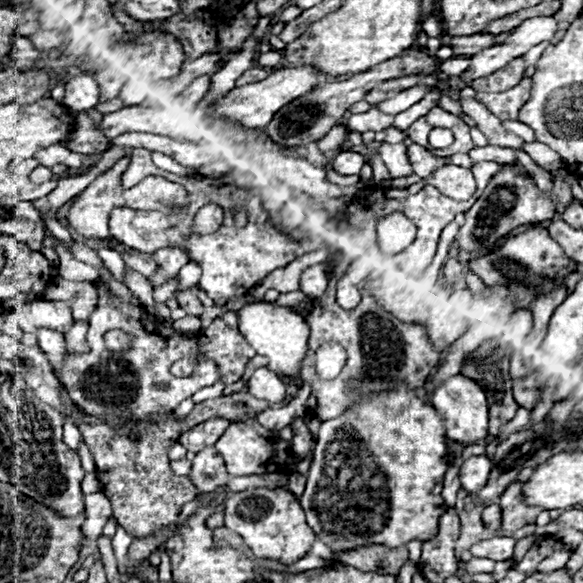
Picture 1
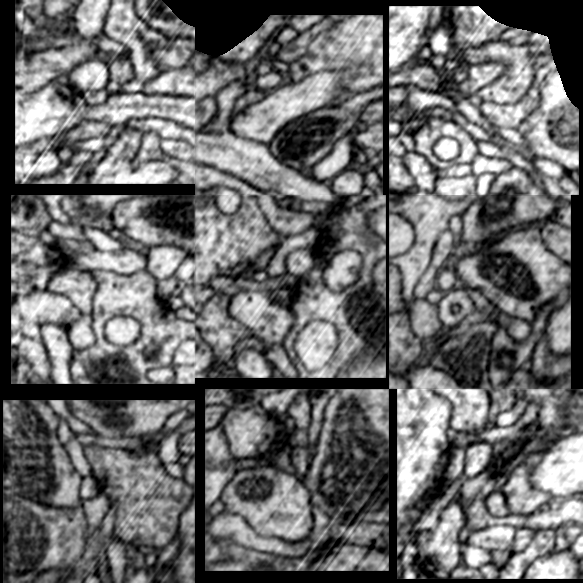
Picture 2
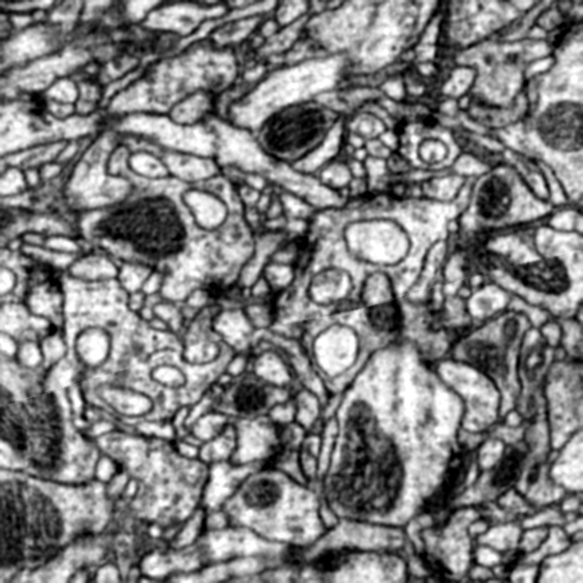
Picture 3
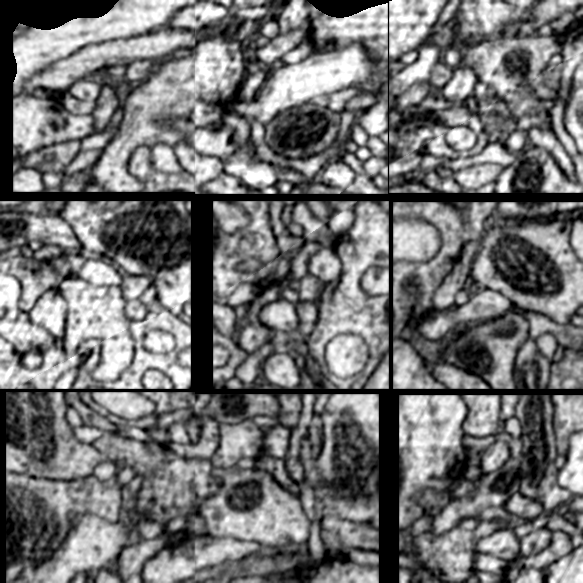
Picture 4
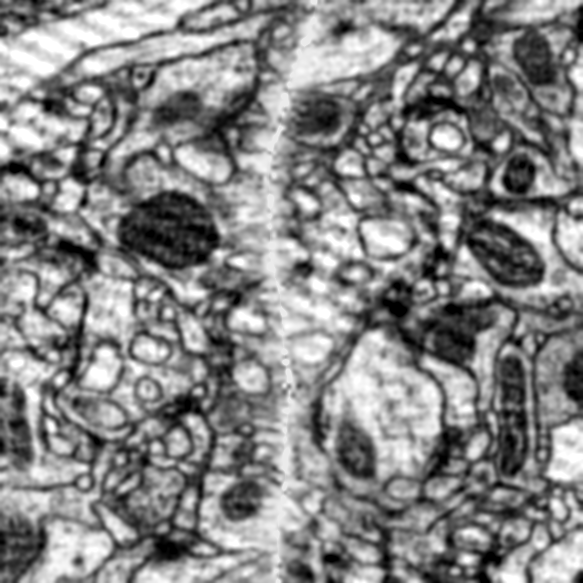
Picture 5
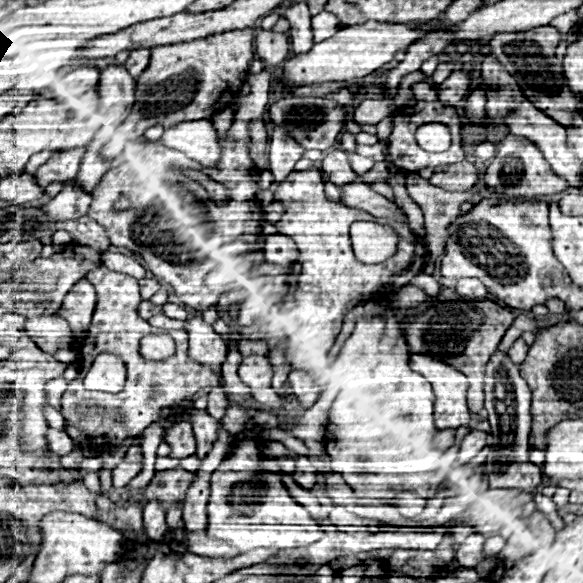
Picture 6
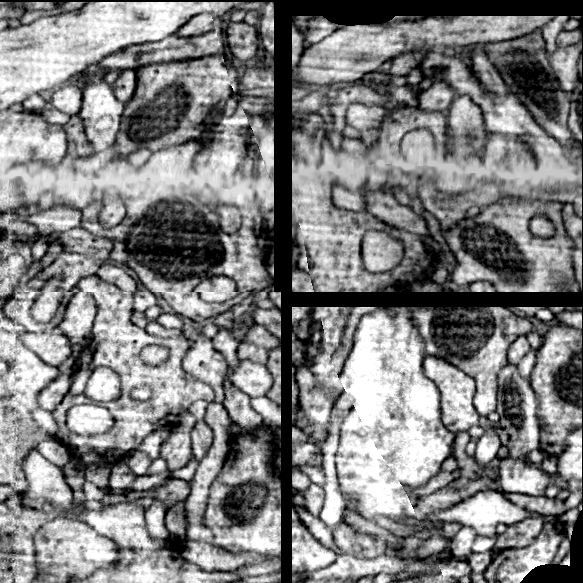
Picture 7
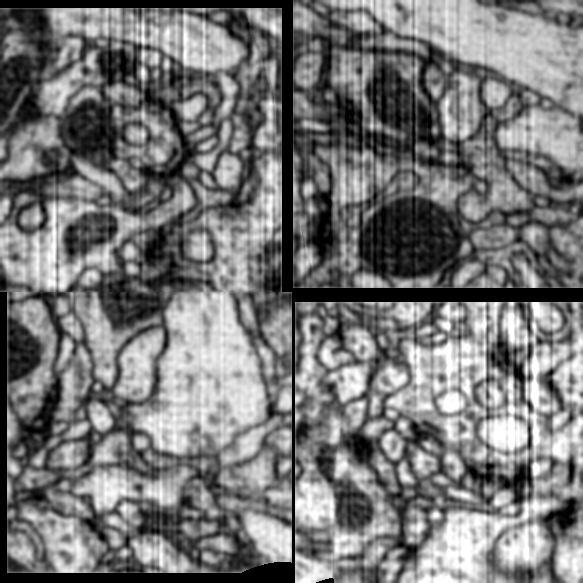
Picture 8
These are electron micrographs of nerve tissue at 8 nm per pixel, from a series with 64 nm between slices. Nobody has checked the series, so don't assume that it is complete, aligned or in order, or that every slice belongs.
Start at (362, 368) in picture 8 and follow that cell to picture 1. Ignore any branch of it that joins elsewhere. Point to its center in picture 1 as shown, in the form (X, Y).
(264, 385)

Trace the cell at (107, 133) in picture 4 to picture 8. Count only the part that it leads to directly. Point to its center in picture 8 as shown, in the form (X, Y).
(459, 112)

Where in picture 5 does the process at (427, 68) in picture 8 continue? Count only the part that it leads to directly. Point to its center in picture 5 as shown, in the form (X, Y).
(141, 77)

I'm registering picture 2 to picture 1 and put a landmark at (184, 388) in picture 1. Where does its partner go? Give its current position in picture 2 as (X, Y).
(187, 377)

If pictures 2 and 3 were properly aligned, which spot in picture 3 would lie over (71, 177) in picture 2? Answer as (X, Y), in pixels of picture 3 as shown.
(38, 192)

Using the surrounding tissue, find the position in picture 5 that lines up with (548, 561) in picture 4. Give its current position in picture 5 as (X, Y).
(527, 553)

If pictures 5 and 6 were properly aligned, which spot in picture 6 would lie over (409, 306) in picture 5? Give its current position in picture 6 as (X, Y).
(401, 307)

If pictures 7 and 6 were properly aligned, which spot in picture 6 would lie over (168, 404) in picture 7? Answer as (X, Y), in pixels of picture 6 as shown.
(168, 394)

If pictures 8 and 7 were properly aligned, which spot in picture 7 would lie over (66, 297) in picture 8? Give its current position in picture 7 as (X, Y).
(524, 324)

